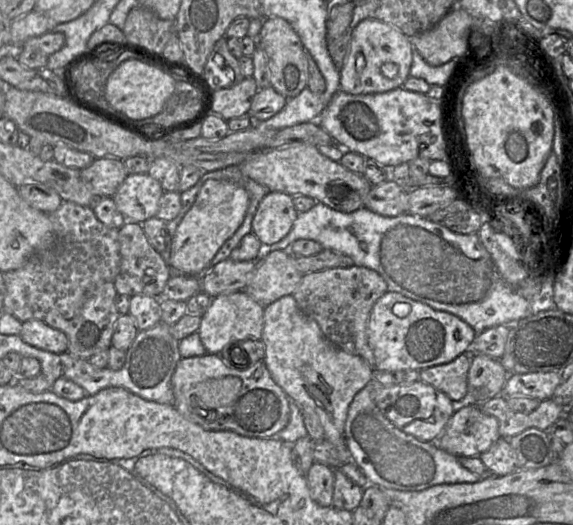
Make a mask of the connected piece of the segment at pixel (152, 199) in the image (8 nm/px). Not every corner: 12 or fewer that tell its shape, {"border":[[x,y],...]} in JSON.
{"border":[[148,173],[129,174],[113,195],[126,220],[155,217],[164,190]]}

